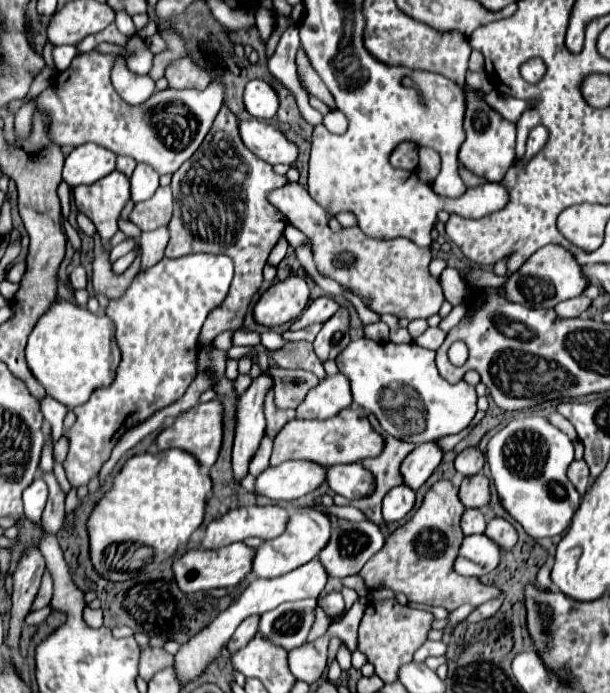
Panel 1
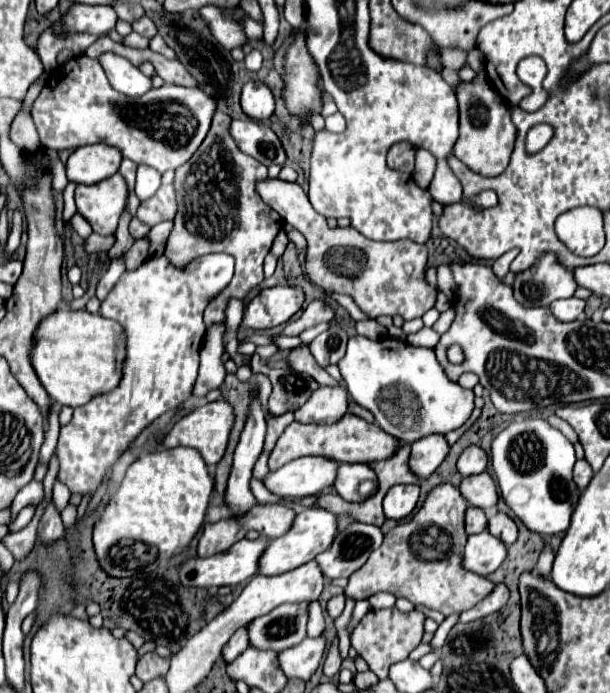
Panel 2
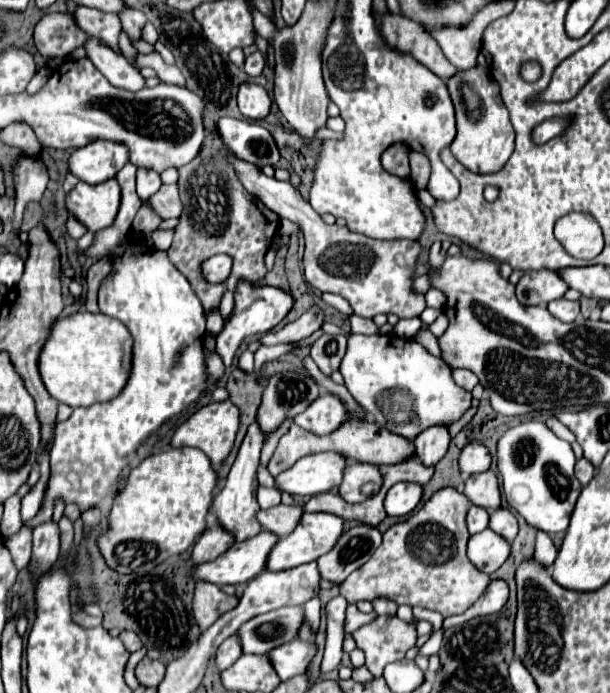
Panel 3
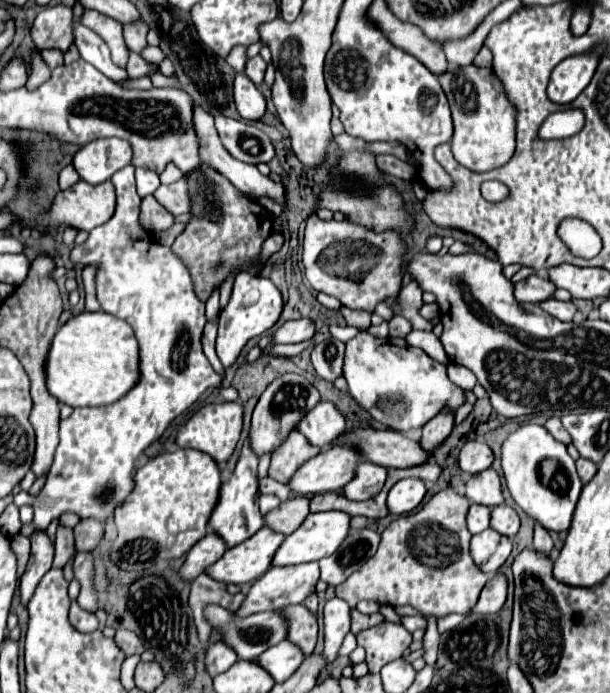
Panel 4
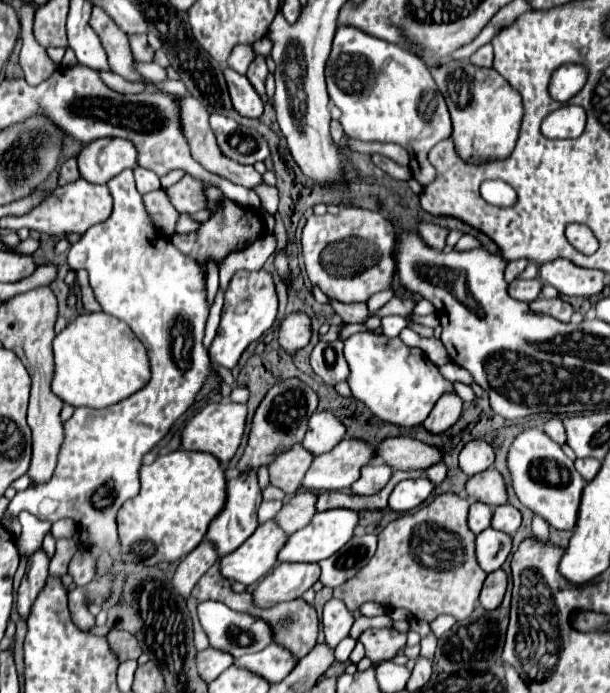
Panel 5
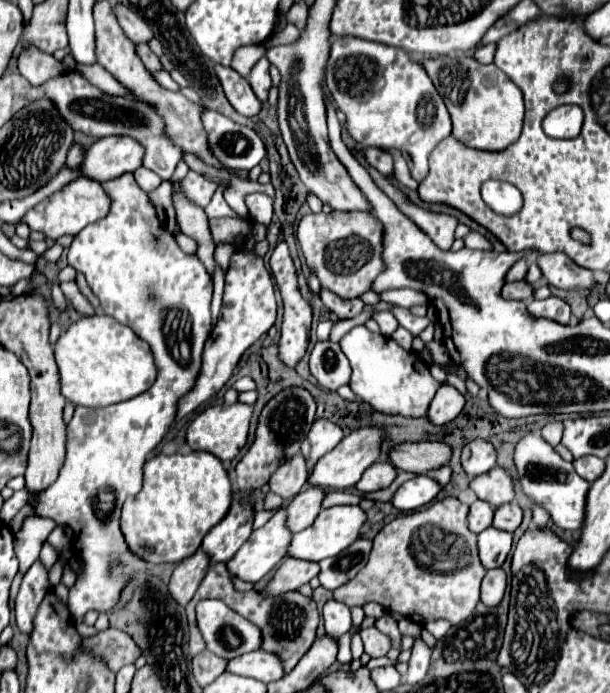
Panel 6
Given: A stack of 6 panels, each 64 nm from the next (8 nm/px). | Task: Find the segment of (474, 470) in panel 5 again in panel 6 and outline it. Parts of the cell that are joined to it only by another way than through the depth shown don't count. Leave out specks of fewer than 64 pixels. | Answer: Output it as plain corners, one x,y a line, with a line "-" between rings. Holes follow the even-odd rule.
472,440
462,450
462,468
468,476
480,476
496,466
496,450
486,440

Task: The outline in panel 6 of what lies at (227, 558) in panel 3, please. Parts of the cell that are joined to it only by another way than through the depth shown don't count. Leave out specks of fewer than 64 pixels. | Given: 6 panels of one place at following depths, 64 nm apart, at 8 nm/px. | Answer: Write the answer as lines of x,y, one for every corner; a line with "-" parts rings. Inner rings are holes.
282,506
262,528
252,532
250,540
246,540
246,544
226,566
232,576
246,582
258,582
280,564
290,542
292,532
286,526
286,506

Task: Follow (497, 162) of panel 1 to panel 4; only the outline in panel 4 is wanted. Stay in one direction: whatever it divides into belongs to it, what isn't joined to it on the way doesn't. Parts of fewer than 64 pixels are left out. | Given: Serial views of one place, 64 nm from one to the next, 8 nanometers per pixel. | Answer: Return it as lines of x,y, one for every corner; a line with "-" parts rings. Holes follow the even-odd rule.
466,66
462,70
446,70
438,74
438,82
452,110
454,136
450,144
452,144
454,158
462,166
474,172
492,170
506,164
514,154
518,110
508,100
504,84
494,74
494,70
478,68
478,66

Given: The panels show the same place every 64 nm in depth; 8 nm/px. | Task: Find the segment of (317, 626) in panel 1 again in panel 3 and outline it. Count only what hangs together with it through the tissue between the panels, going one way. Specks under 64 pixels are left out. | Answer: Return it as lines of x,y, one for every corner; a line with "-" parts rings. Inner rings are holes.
314,596
312,600
308,600
304,604
304,612
306,612
308,624
312,624
312,630
318,630
318,624
320,624
320,600
318,600
318,596

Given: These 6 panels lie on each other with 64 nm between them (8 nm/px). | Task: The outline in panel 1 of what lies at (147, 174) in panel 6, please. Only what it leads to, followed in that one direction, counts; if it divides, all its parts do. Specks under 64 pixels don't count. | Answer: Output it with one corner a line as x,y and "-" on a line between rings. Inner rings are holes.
138,164
132,178
130,178
130,184
132,184
132,200
134,202
142,202
142,200
148,200
154,196
154,192
158,190
158,172
148,166
148,164

